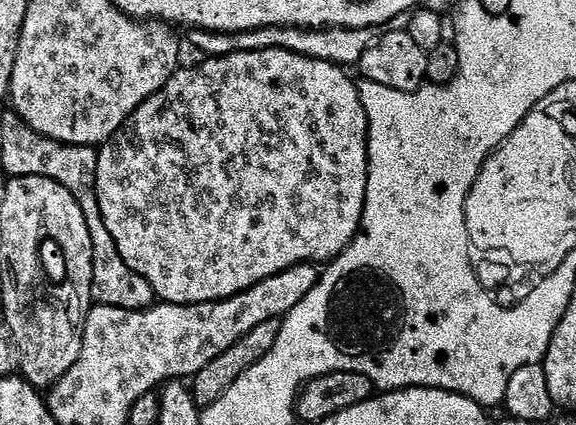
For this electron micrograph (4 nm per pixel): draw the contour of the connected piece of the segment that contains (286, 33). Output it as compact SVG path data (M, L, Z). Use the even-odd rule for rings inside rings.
M264 27L261 31L242 31L239 33L215 33L197 28L187 30L189 43L203 56L215 57L229 55L235 51L261 51L262 49L286 49L304 57L339 63L341 65L359 64L361 57L380 38L379 27L363 27L355 31L345 27L326 27L323 29L301 29L299 27Z

